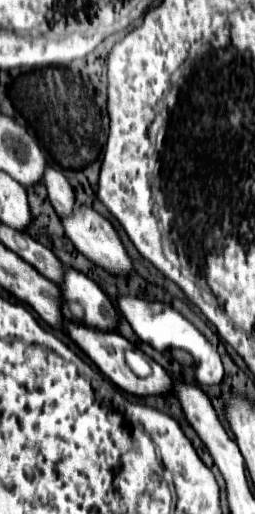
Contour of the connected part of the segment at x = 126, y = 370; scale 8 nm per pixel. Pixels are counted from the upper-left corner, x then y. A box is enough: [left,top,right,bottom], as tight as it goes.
[66,322,174,398]

